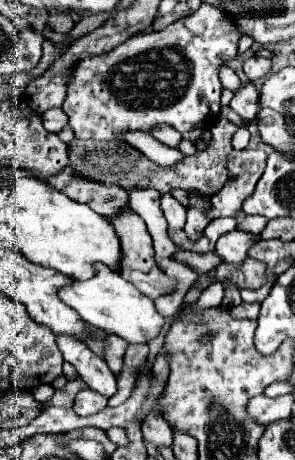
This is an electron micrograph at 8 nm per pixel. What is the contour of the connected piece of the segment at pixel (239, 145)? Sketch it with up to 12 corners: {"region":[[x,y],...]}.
{"region":[[240,127],[232,137],[234,149],[244,149],[250,141],[250,131]]}

